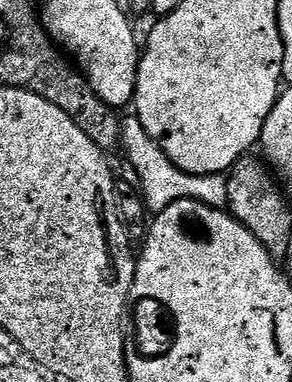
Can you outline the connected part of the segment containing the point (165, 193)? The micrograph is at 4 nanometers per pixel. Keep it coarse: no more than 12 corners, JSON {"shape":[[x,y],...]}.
{"shape":[[135,115],[119,148],[149,214],[194,199],[227,206],[228,182],[182,171]]}

